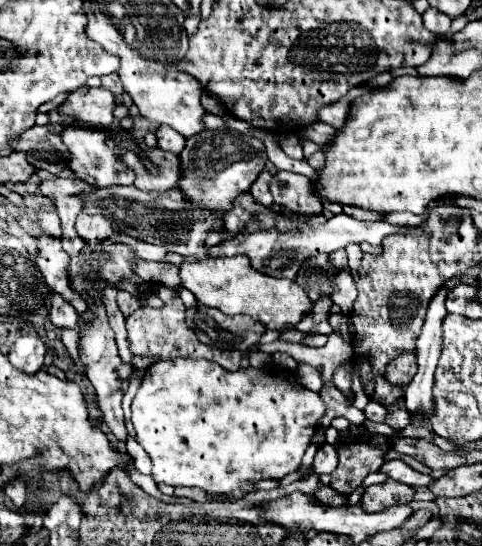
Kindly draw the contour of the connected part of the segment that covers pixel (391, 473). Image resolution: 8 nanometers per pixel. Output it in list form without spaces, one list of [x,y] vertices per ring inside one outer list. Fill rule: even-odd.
[[[401,459],[385,461],[379,471],[385,473],[387,477],[391,477],[391,479],[395,479],[395,481],[401,481],[401,483],[407,483],[407,485],[411,485],[411,487],[415,487],[415,485],[417,485],[417,487],[423,487],[423,485],[427,487],[427,485],[433,483],[433,479],[431,479],[429,475],[423,475],[423,473],[411,469],[411,467],[409,467],[405,461],[401,461]]]

